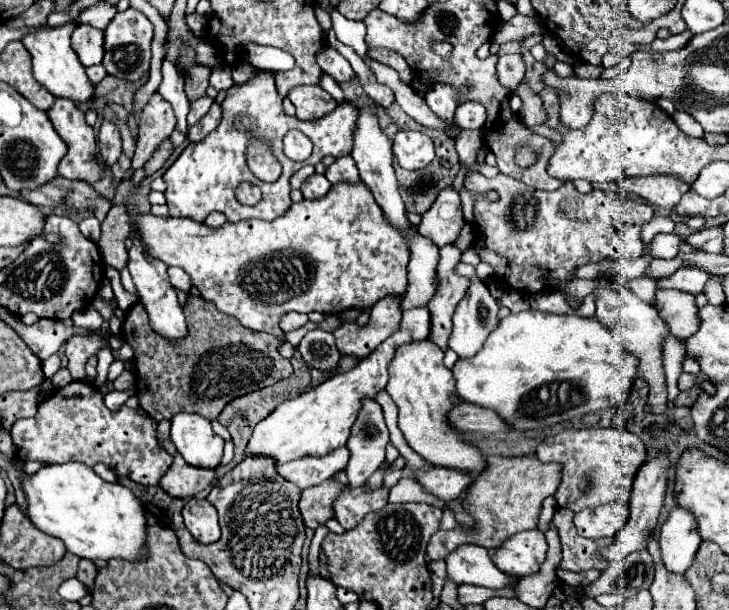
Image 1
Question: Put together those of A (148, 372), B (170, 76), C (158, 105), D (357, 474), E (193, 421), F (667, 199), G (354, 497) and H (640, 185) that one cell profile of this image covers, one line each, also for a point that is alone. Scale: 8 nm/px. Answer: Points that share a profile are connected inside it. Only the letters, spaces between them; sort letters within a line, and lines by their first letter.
A
B
C
D
E
F H
G

